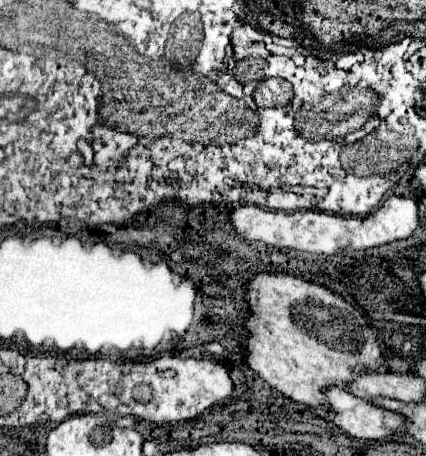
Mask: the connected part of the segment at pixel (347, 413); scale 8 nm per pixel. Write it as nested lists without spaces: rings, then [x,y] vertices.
[[[346,387],[326,389],[326,397],[334,411],[334,425],[358,439],[388,439],[402,431],[402,415],[374,407],[356,395],[350,395]]]

